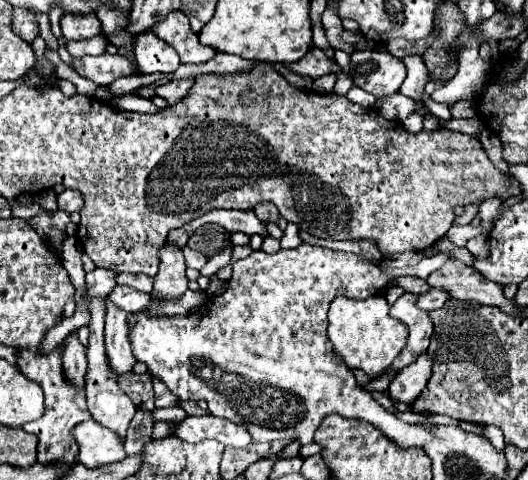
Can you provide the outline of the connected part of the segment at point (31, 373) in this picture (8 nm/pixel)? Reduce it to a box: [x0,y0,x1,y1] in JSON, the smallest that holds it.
[18,346,92,464]

